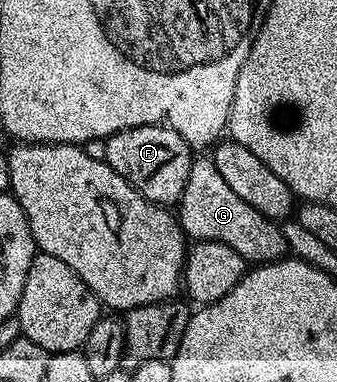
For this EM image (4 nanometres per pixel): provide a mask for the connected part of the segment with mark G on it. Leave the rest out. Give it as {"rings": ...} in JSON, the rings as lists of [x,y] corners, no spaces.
{"rings":[[[211,158],[192,159],[189,182],[185,182],[185,190],[177,205],[177,219],[183,227],[184,236],[192,241],[225,242],[225,246],[237,250],[243,260],[255,266],[282,260],[289,252],[280,225],[261,214],[261,210],[253,210],[249,202],[243,201],[225,183],[225,178],[221,178],[215,161]]]}

